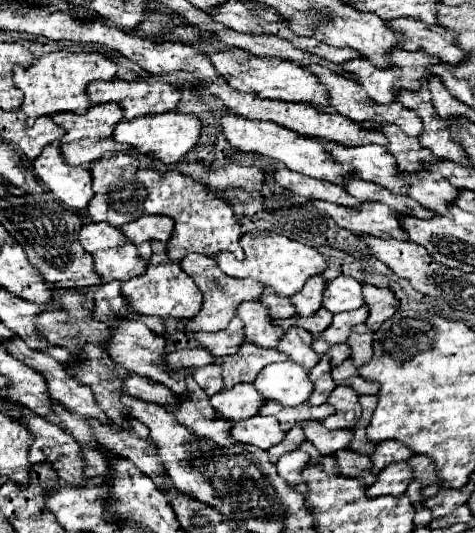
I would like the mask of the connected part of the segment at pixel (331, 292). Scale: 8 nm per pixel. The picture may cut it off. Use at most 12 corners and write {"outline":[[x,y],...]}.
{"outline":[[337,277],[325,287],[323,307],[331,313],[363,305],[361,283]]}

